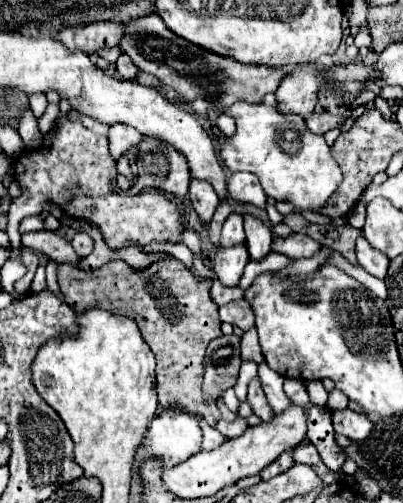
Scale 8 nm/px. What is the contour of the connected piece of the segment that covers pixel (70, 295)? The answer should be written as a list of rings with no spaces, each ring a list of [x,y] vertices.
[[[174,256],[154,262],[144,272],[134,272],[126,262],[112,260],[94,272],[84,272],[70,264],[58,264],[56,274],[66,302],[70,302],[78,314],[90,308],[102,308],[136,320],[142,338],[156,356],[156,390],[162,410],[174,406],[190,414],[200,414],[226,438],[234,438],[248,428],[246,419],[241,416],[233,422],[224,420],[216,408],[216,401],[206,401],[202,394],[206,346],[222,336],[218,306],[210,298],[210,280],[198,282]]]

